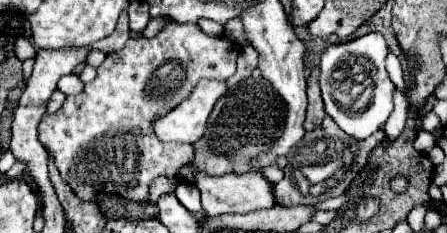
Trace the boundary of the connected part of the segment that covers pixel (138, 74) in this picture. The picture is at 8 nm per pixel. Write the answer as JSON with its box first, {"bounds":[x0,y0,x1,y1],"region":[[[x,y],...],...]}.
{"bounds":[38,24,236,202],"region":[[[168,24],[154,38],[130,38],[120,52],[106,56],[96,78],[86,84],[80,94],[68,96],[58,112],[42,118],[38,128],[40,142],[54,156],[60,176],[80,198],[94,200],[96,192],[112,192],[128,200],[146,202],[148,184],[156,176],[174,178],[182,166],[192,162],[194,156],[190,144],[160,142],[152,132],[152,122],[156,116],[162,116],[166,110],[172,110],[188,98],[200,78],[228,80],[236,72],[236,58],[236,42],[226,36],[206,36],[196,24]]]}

